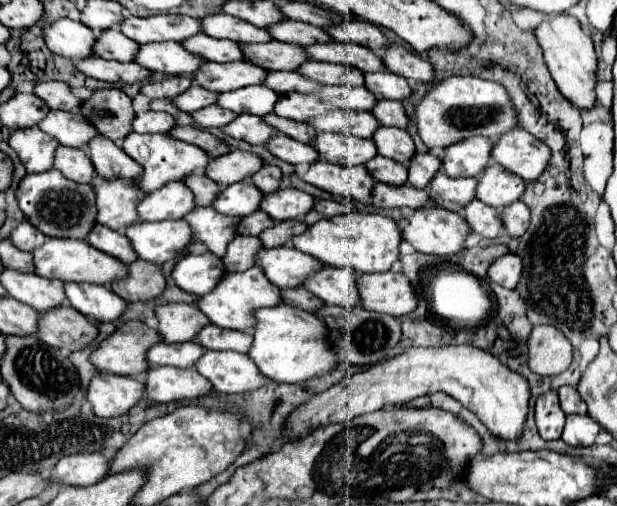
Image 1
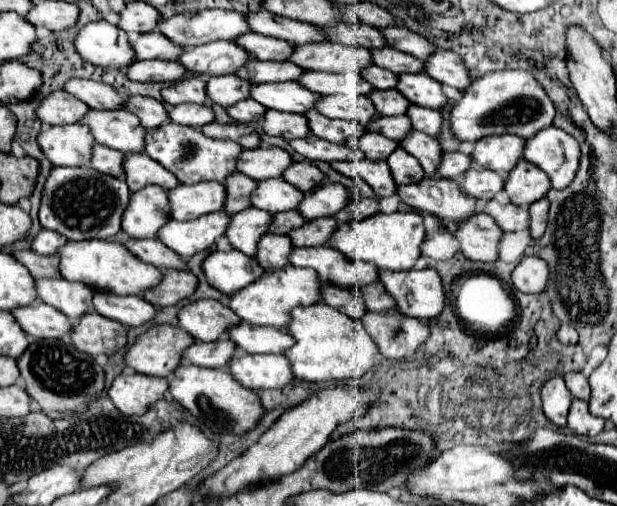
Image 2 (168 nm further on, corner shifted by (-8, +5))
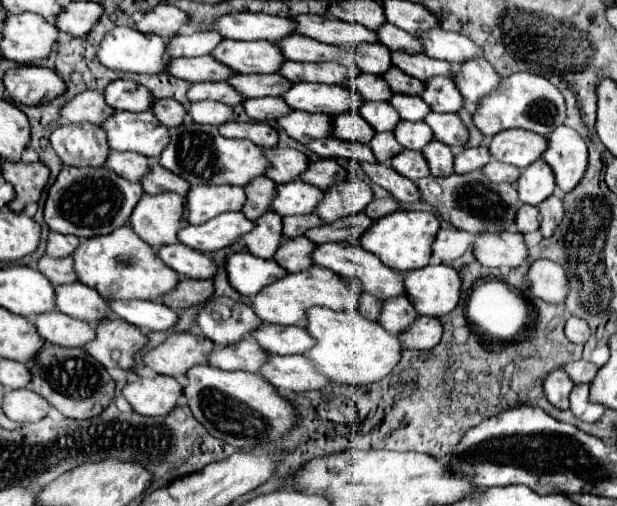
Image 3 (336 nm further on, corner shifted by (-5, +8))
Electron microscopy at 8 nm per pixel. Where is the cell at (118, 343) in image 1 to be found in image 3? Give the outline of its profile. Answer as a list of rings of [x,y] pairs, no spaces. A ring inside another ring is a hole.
[[[173,332],[163,344],[141,352],[141,358],[157,374],[179,378],[185,376],[191,366],[207,364],[207,354],[211,348],[213,342],[199,334]]]

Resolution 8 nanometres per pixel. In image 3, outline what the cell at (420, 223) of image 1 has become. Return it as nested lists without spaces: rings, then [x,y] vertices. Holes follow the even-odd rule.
[[[481,232],[475,236],[473,254],[483,266],[515,268],[525,262],[527,246],[519,232],[515,234],[513,232],[497,232],[497,234]]]

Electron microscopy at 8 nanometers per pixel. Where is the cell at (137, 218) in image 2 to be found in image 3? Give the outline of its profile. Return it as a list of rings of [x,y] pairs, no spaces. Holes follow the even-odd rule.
[[[163,192],[163,194],[143,194],[143,198],[137,202],[131,218],[129,218],[129,226],[133,228],[133,232],[143,238],[143,242],[147,242],[149,246],[161,246],[161,244],[171,244],[177,242],[175,234],[179,230],[179,226],[187,226],[187,208],[183,206],[185,198],[175,194],[175,192]]]

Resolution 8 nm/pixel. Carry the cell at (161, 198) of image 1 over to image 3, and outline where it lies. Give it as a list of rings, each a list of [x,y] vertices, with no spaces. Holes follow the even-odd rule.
[[[191,186],[187,194],[187,220],[189,224],[203,224],[215,214],[239,210],[239,202],[243,202],[243,188],[239,186]]]

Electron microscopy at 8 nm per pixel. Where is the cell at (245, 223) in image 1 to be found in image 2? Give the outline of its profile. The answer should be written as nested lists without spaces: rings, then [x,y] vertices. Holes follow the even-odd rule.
[[[288,211],[288,213],[278,213],[274,215],[274,221],[270,225],[272,233],[280,233],[280,235],[288,235],[290,229],[302,227],[306,223],[306,219],[298,213],[298,211]]]

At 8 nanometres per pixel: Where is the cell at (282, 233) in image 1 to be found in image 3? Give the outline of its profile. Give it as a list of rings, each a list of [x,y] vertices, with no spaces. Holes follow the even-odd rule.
[[[355,214],[351,218],[339,218],[331,224],[323,224],[323,226],[317,226],[317,228],[311,228],[305,232],[305,236],[315,242],[317,246],[319,244],[325,244],[325,242],[337,242],[337,240],[345,240],[345,242],[353,242],[357,244],[359,242],[359,236],[371,226],[371,218],[367,218],[365,214]]]

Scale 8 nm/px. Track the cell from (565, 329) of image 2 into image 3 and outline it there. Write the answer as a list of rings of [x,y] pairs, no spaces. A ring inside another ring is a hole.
[[[571,316],[565,324],[565,336],[575,344],[585,344],[585,340],[589,338],[589,326],[581,318]]]

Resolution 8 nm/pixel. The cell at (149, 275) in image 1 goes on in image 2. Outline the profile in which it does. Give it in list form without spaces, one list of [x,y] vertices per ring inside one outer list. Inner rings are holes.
[[[164,269],[164,279],[160,285],[144,293],[144,299],[156,307],[178,305],[182,299],[188,299],[198,287],[198,279],[186,271]]]

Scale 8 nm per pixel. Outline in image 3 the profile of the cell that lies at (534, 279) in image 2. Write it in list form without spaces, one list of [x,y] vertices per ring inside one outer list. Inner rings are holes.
[[[535,260],[525,276],[529,292],[545,302],[559,304],[567,296],[567,278],[563,266],[551,260]]]

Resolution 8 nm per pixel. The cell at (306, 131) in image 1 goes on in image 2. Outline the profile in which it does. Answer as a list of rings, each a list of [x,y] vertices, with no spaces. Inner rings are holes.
[[[310,109],[308,113],[304,113],[308,117],[308,125],[310,131],[320,137],[326,139],[330,143],[348,143],[352,139],[362,137],[362,133],[366,133],[366,127],[358,121],[344,121],[344,119],[330,119],[330,117],[322,117],[322,113]]]

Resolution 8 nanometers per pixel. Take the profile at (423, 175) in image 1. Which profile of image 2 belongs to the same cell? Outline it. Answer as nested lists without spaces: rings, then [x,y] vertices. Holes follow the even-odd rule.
[[[444,153],[442,155],[442,163],[438,167],[438,177],[446,177],[446,179],[460,179],[462,173],[466,173],[466,169],[470,169],[472,165],[472,157],[464,155],[464,153]]]

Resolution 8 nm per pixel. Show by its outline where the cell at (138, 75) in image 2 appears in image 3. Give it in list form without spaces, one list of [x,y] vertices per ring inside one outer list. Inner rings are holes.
[[[199,56],[199,58],[175,58],[167,62],[167,74],[187,80],[191,84],[195,82],[219,82],[235,74],[233,70],[227,70],[227,66],[219,66],[211,56]]]

